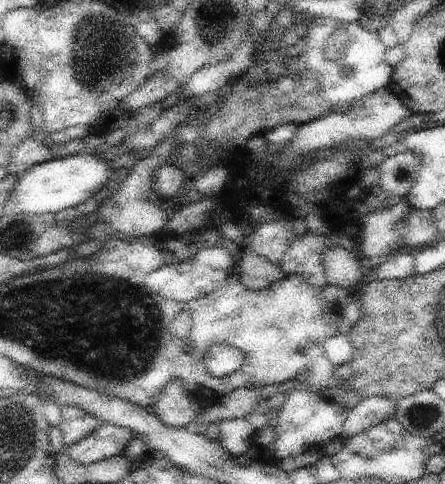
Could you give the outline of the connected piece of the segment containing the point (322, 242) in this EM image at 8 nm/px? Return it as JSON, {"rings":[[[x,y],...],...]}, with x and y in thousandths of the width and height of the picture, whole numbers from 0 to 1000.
{"rings":[[[692,477],[690,486],[663,492],[663,498],[654,502],[645,523],[640,523],[634,537],[625,543],[625,550],[636,558],[640,568],[672,566],[688,583],[728,595],[739,587],[733,579],[724,531],[730,517],[744,506],[748,506],[748,502],[744,502],[737,490],[708,488]]]}

